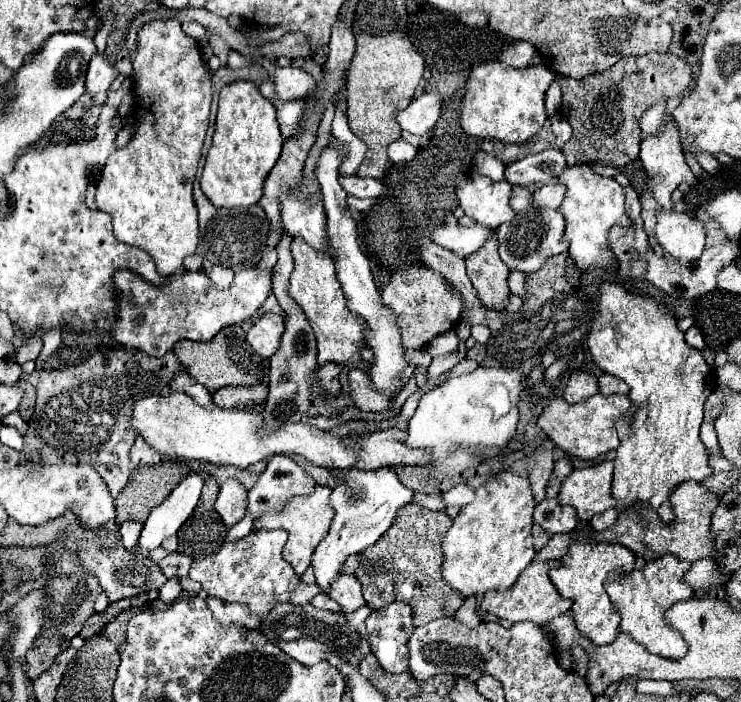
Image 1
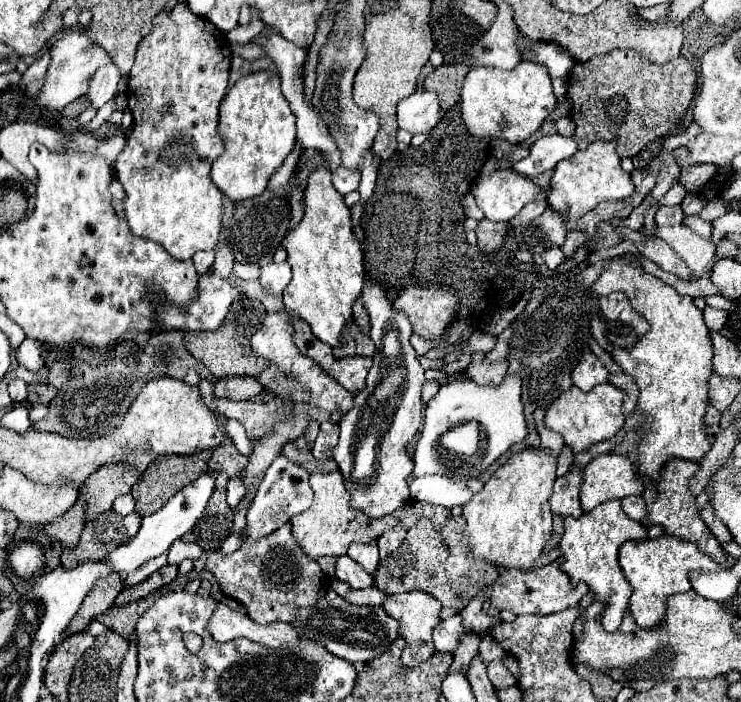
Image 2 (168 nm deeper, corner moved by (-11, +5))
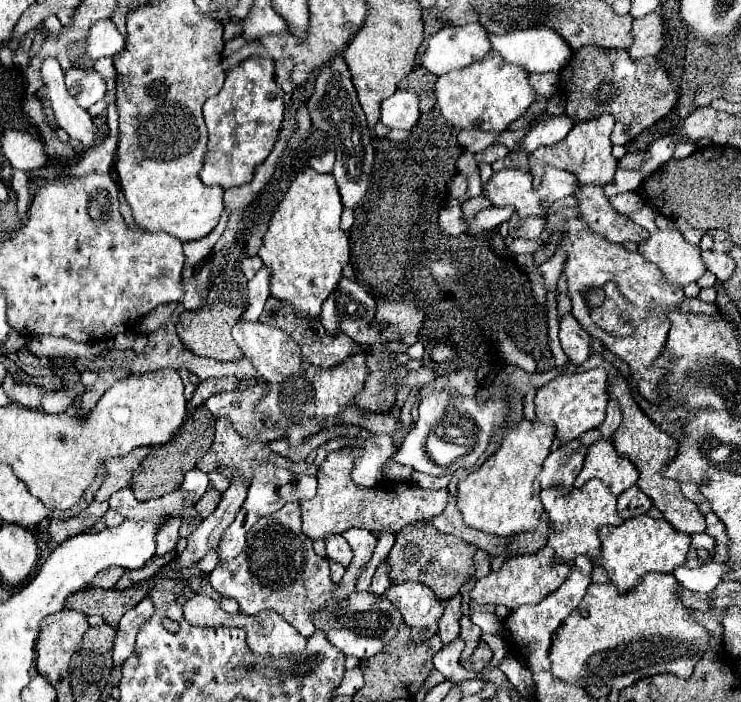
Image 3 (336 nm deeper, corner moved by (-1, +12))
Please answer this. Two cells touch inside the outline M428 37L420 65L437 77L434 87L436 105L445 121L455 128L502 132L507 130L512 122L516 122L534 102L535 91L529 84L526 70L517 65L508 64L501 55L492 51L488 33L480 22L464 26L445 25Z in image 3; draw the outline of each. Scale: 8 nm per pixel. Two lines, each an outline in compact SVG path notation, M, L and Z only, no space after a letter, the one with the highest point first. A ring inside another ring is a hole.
M473 22L473 24L469 23L464 26L445 25L441 30L428 37L429 40L420 65L436 77L466 68L469 64L481 60L489 51L492 51L488 33L480 22Z
M489 51L484 58L466 68L437 77L434 91L436 105L447 123L459 129L486 132L507 130L535 99L535 91L529 84L526 70L508 64L496 51Z

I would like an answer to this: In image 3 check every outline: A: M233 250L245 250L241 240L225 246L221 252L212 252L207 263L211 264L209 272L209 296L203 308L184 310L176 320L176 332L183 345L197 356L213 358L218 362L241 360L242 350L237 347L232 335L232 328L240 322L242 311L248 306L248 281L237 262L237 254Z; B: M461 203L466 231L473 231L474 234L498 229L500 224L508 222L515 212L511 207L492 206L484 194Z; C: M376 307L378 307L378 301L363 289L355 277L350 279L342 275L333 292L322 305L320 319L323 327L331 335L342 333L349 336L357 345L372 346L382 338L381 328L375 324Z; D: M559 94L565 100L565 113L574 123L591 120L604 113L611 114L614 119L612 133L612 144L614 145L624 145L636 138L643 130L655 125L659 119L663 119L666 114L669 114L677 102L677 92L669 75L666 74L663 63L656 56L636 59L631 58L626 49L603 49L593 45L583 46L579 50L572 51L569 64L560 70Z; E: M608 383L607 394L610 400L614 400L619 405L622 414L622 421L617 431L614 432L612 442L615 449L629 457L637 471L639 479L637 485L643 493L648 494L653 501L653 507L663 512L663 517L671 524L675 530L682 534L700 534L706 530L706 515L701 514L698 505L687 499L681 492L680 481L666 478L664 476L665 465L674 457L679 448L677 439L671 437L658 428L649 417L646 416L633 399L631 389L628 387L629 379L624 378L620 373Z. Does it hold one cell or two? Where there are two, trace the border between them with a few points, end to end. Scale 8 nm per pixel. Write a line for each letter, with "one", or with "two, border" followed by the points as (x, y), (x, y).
A: one
B: two, border (491, 205), (477, 213), (464, 219)
C: one
D: one
E: one

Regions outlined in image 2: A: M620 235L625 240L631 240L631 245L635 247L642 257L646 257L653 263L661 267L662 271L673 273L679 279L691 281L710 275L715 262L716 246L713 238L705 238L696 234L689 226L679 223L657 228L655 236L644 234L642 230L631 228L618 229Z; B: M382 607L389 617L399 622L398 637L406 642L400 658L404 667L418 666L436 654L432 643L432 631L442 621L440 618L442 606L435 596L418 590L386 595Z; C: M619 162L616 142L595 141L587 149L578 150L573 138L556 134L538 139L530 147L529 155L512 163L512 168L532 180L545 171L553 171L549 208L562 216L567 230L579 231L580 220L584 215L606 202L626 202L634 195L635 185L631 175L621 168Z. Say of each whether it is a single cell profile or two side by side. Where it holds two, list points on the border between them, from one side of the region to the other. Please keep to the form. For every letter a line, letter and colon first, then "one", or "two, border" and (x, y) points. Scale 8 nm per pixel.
A: two, border (655, 236), (661, 238), (674, 250), (694, 277)
B: one
C: two, border (577, 149), (570, 158), (563, 159), (553, 171)

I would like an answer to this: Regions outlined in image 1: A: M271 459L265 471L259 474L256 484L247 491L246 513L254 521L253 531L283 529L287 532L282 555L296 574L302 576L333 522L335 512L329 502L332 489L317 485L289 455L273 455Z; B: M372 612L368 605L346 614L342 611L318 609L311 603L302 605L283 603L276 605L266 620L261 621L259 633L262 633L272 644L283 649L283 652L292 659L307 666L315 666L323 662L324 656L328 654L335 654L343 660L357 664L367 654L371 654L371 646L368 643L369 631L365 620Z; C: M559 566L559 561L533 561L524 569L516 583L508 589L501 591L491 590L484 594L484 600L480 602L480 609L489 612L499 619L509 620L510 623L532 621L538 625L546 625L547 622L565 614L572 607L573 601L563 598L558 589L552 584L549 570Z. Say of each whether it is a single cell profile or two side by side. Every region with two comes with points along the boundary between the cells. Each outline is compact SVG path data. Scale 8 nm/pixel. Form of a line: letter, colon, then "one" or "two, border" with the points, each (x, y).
A: two, border (317, 485), (309, 493), (293, 496), (282, 509), (266, 511), (254, 521)
B: one
C: one

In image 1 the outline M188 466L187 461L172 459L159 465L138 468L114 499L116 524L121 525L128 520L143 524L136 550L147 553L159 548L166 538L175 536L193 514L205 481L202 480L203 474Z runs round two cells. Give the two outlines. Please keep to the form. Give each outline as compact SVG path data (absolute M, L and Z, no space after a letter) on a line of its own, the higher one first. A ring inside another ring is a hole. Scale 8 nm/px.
M172 459L159 465L143 466L133 471L124 489L114 499L116 524L121 525L128 520L143 524L148 519L152 508L162 504L172 489L176 488L184 477L192 473L193 468L188 468L188 466L190 464L187 461L177 462Z
M192 471L172 489L162 504L152 508L143 523L136 550L147 553L159 548L166 538L176 535L199 503L202 486L205 484L202 477L203 474Z

